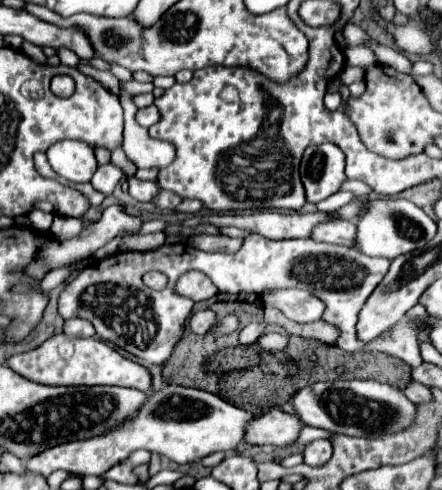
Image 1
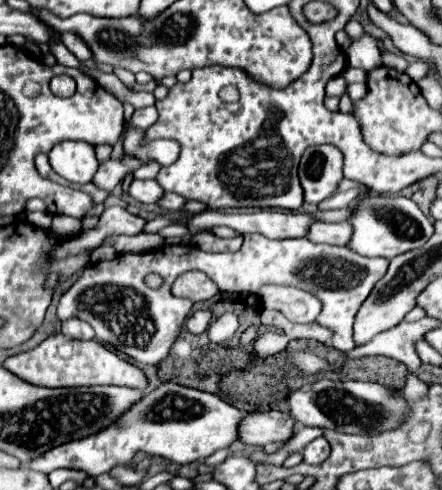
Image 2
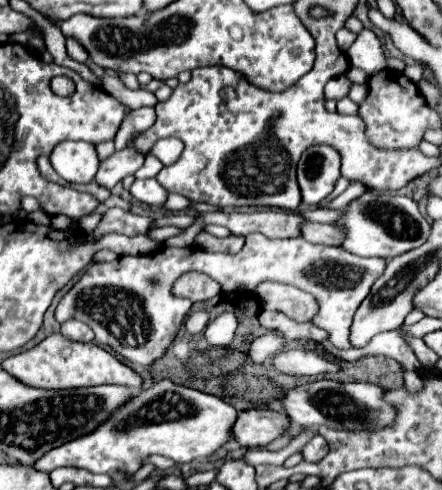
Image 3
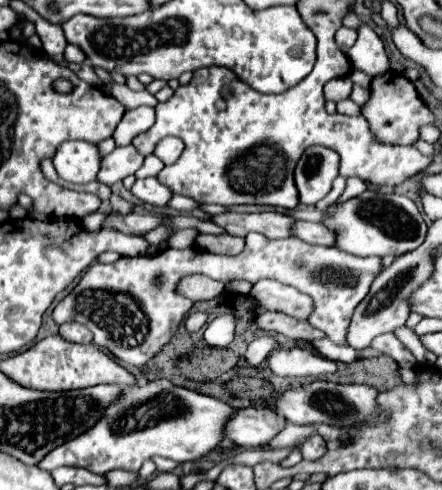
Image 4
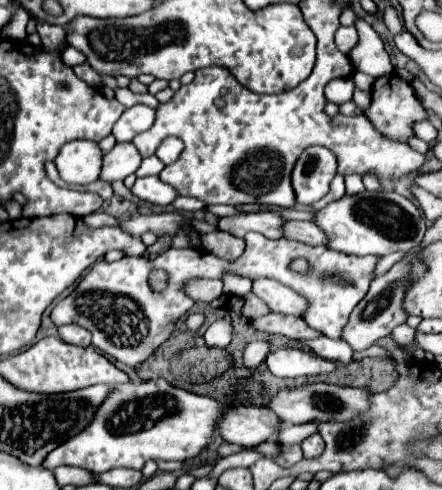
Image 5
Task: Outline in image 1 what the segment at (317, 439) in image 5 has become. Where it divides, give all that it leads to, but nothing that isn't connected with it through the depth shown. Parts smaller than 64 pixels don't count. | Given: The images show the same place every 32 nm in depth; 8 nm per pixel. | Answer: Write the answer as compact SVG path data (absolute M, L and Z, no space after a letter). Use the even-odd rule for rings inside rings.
M314 440L304 450L304 462L308 466L324 466L332 458L332 444L328 440Z

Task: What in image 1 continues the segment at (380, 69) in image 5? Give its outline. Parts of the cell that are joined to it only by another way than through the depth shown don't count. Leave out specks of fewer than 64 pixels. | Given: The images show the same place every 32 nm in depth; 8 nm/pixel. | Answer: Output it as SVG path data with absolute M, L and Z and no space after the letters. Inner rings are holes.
M356 46L356 48L348 48L344 50L346 56L346 64L350 66L368 66L368 64L376 64L376 56L368 46Z

